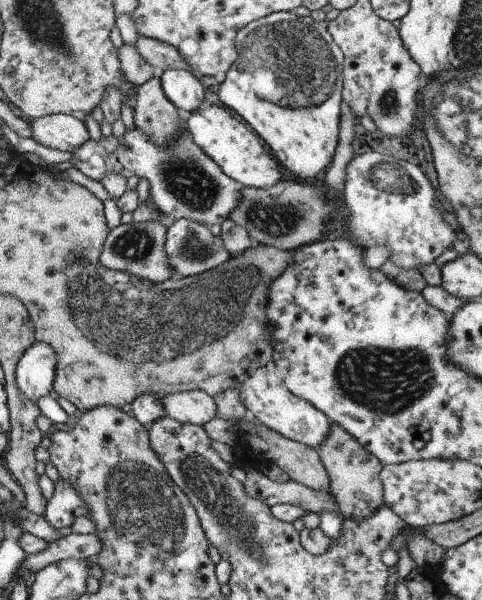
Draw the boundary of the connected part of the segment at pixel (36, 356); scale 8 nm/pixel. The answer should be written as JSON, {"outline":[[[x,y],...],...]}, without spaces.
{"outline":[[[35,341],[19,359],[16,369],[16,385],[29,399],[37,401],[53,389],[57,357],[51,345]]]}

